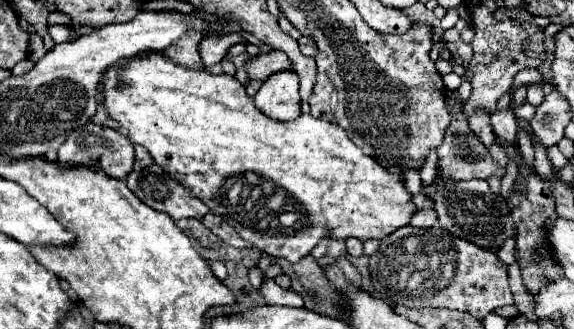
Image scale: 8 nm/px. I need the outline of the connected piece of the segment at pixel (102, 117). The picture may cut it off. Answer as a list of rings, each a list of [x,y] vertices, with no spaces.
[[[99,102],[99,107],[94,117],[92,117],[91,122],[102,125],[103,127],[109,127],[116,130],[120,129],[120,125],[104,111],[102,102]]]

